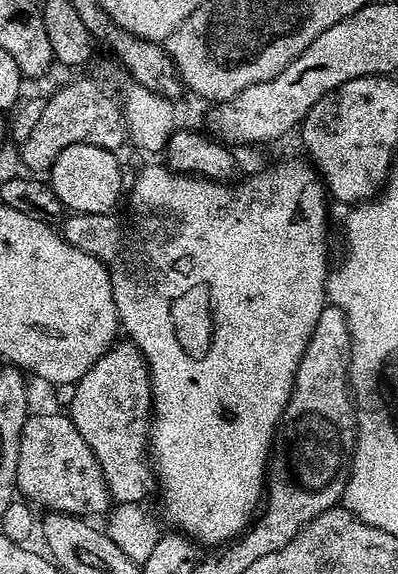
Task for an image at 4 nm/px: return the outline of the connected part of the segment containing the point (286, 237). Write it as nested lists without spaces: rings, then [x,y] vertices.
[[[308,160],[302,161],[281,161],[274,169],[265,169],[262,173],[253,173],[249,181],[237,181],[226,183],[225,181],[211,181],[207,177],[198,177],[192,173],[178,173],[175,169],[170,169],[168,164],[149,165],[133,181],[133,190],[128,190],[127,201],[129,197],[129,214],[125,218],[117,217],[118,215],[98,215],[96,213],[73,213],[66,216],[63,221],[63,236],[67,243],[79,247],[83,251],[93,254],[105,264],[109,270],[111,287],[113,288],[113,298],[117,308],[117,320],[124,336],[139,347],[139,351],[145,356],[145,362],[149,368],[149,386],[153,388],[153,411],[151,414],[151,428],[149,431],[148,448],[151,450],[151,468],[155,474],[156,480],[161,485],[161,513],[165,516],[166,526],[180,531],[186,537],[192,539],[198,546],[213,545],[209,547],[221,547],[226,543],[240,538],[241,534],[249,528],[258,512],[259,506],[263,501],[265,491],[265,470],[269,464],[269,450],[273,444],[273,437],[277,434],[277,427],[281,424],[281,417],[285,414],[287,403],[291,399],[291,391],[295,383],[295,371],[299,369],[300,360],[304,351],[307,350],[308,340],[311,339],[312,332],[315,331],[315,325],[327,306],[327,294],[325,291],[325,282],[329,280],[331,272],[331,261],[329,265],[329,205],[327,200],[327,190],[319,180],[319,174]]]

